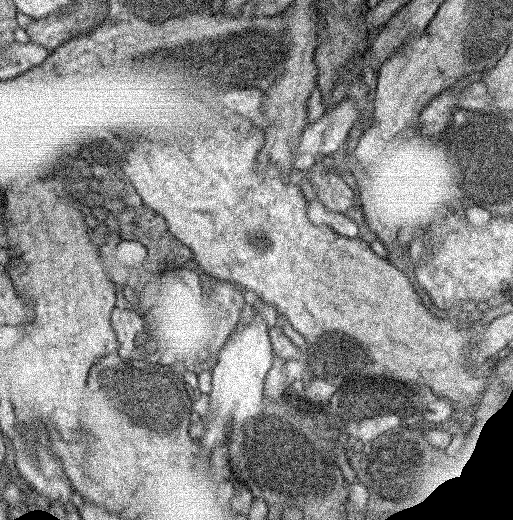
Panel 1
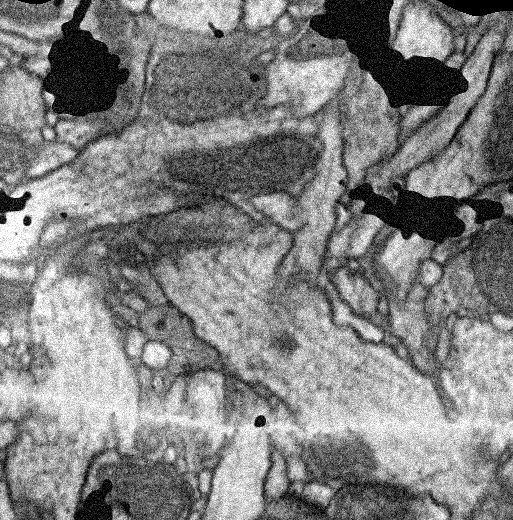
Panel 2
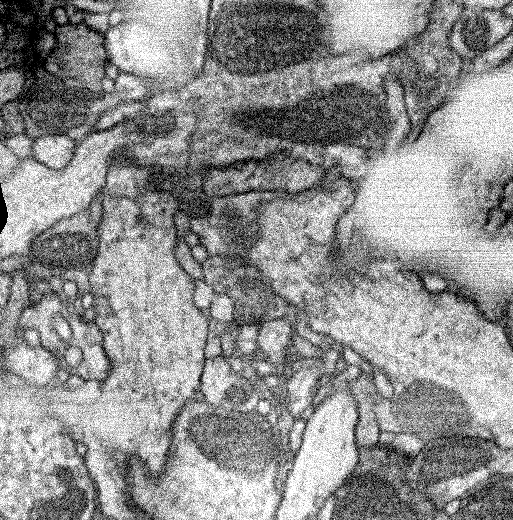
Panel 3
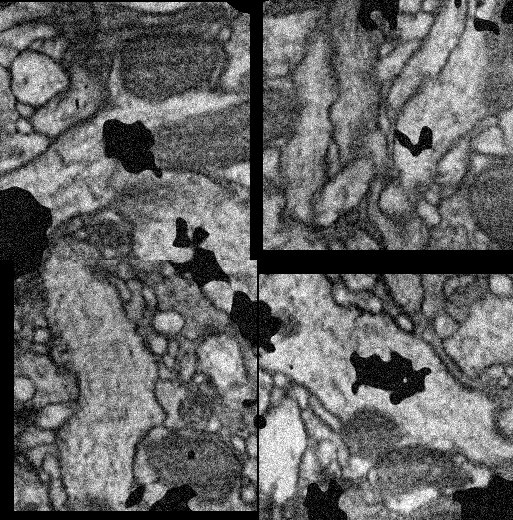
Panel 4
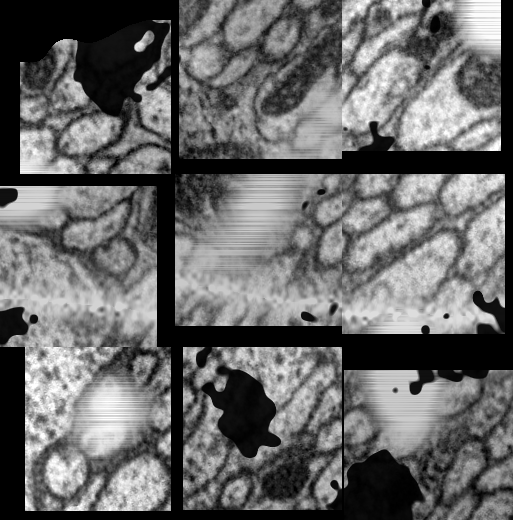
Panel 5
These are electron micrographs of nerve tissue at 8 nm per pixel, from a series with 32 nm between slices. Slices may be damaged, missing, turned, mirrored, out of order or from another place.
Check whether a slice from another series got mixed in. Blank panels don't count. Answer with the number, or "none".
5

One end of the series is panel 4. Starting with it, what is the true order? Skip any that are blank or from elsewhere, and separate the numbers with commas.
4, 1, 2, 3

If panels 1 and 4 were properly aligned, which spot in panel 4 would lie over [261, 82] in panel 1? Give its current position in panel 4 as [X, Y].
[279, 142]

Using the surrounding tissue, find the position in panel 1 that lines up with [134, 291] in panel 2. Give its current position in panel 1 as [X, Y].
[108, 191]

